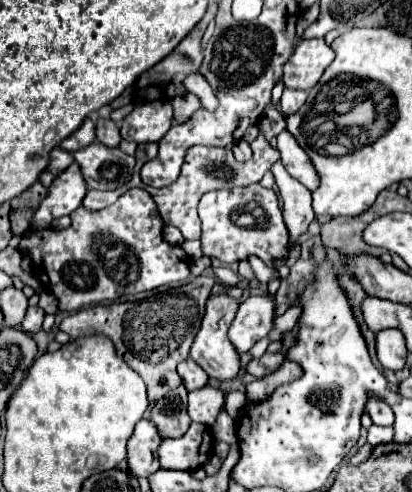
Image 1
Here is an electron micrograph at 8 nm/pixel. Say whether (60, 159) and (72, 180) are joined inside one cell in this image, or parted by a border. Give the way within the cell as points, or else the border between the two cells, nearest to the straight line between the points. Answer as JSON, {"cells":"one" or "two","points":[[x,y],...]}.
{"cells":"two","points":[[48,188],[51,182],[61,172],[69,168],[71,164],[74,164],[74,162]]}

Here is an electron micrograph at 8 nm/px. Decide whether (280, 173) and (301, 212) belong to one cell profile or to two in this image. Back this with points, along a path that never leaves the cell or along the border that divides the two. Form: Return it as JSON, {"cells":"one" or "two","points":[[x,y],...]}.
{"cells":"one","points":[[302,204]]}

